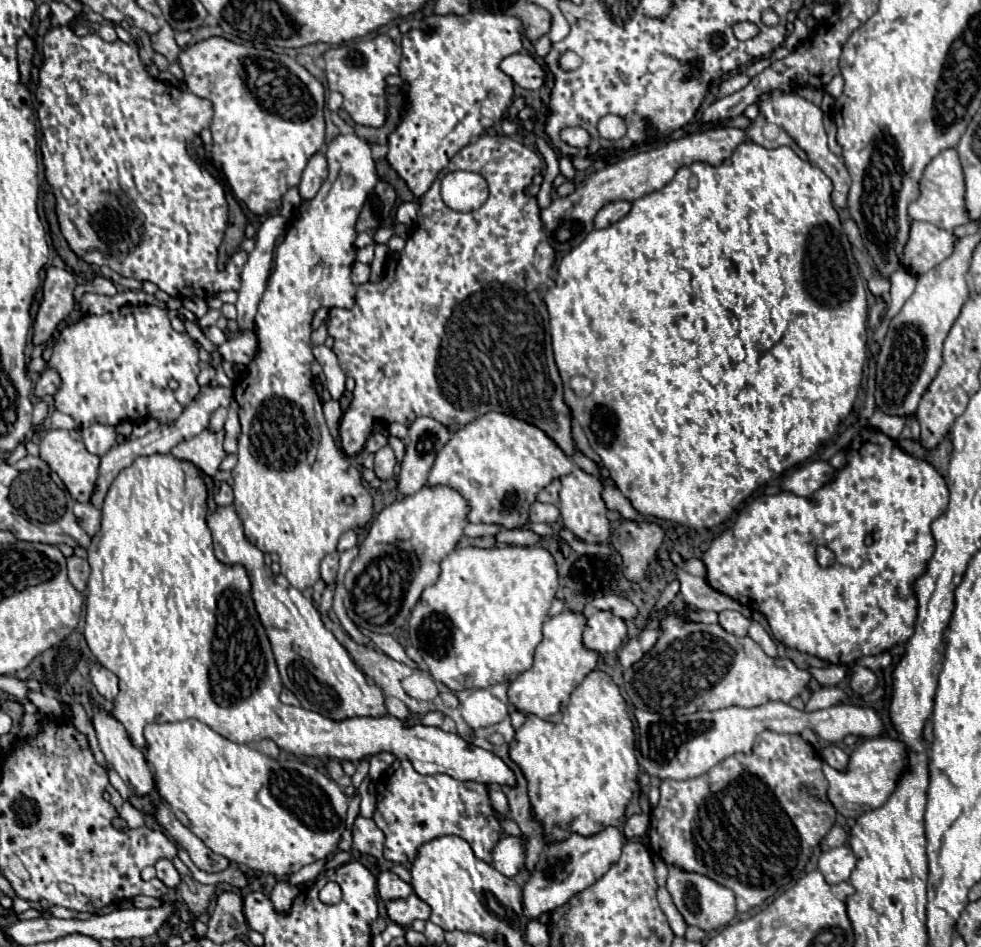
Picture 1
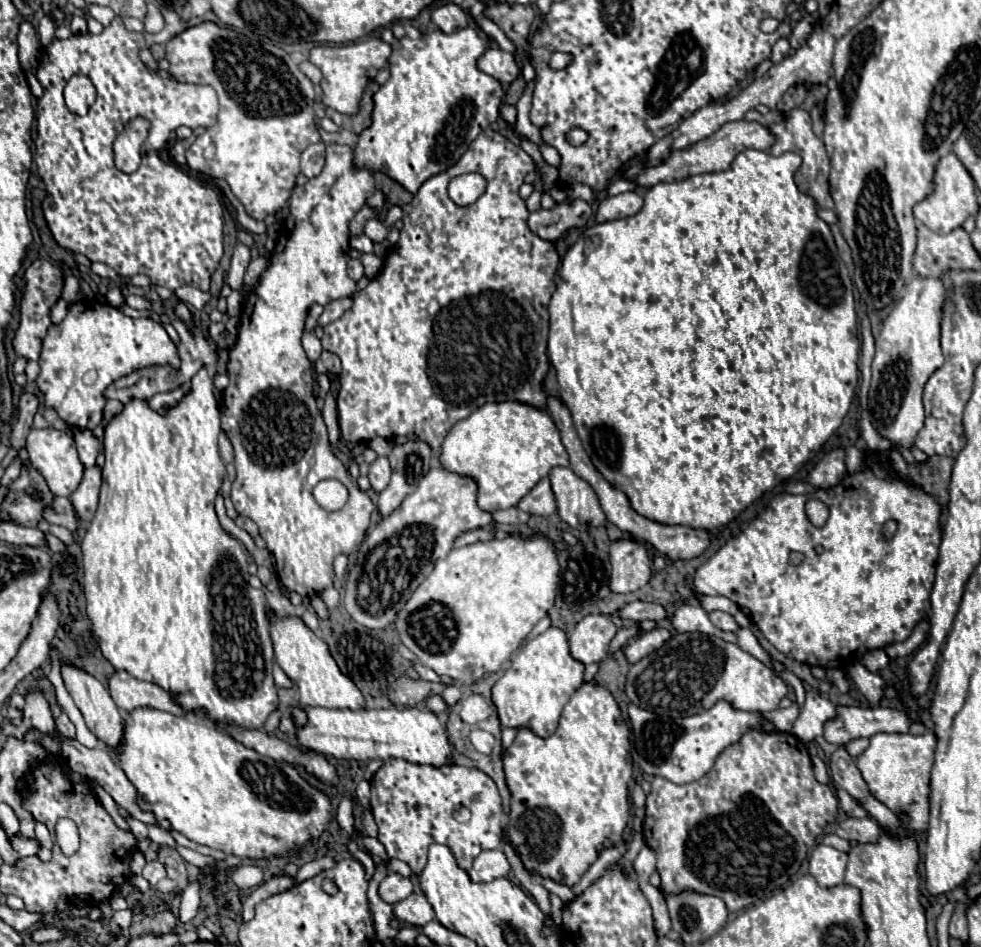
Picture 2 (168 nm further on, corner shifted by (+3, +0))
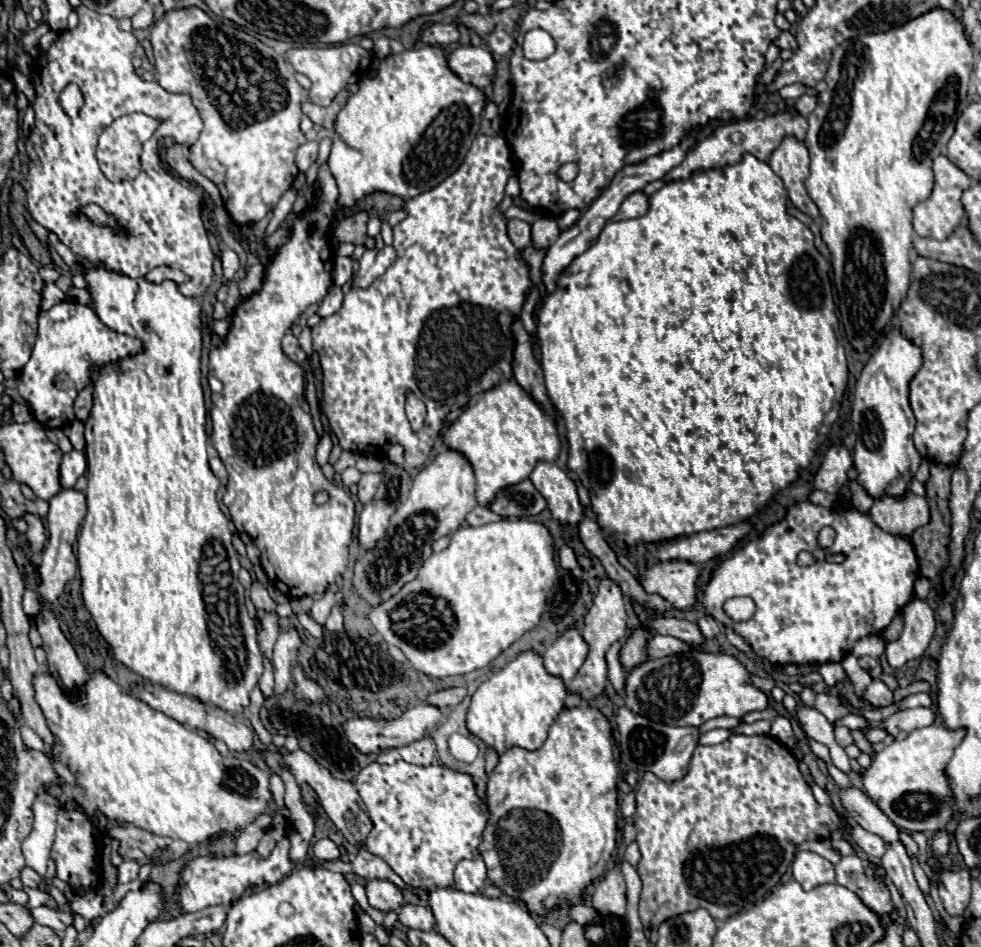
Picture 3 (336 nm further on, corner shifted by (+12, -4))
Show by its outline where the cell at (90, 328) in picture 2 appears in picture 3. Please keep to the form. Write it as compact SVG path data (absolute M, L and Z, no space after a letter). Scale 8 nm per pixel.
M62 301L52 309L40 313L36 345L16 385L24 401L30 405L36 421L50 429L62 427L64 423L76 419L72 403L76 395L92 383L94 371L128 355L138 355L140 351L144 351L140 339L108 331L108 327L104 327L104 323L96 319L96 313L86 305Z

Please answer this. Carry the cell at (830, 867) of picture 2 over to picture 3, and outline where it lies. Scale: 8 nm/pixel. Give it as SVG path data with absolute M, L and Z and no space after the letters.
M812 851L796 853L796 859L792 863L792 875L802 885L804 891L810 891L826 883L836 883L834 865Z

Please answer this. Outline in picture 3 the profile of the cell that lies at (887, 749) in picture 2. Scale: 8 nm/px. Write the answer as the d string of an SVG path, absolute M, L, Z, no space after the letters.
M928 725L912 731L902 741L894 739L888 747L874 753L872 765L862 773L862 783L868 797L898 829L934 833L954 821L952 797L944 767L952 757L952 749L962 741L962 737L964 729L950 731L944 725Z

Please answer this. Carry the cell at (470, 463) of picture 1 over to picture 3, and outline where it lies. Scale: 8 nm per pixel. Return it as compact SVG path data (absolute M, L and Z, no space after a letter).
M504 381L480 395L444 429L442 443L470 461L476 475L476 499L482 507L488 507L504 487L528 479L538 461L556 461L560 453L554 419L516 381Z

